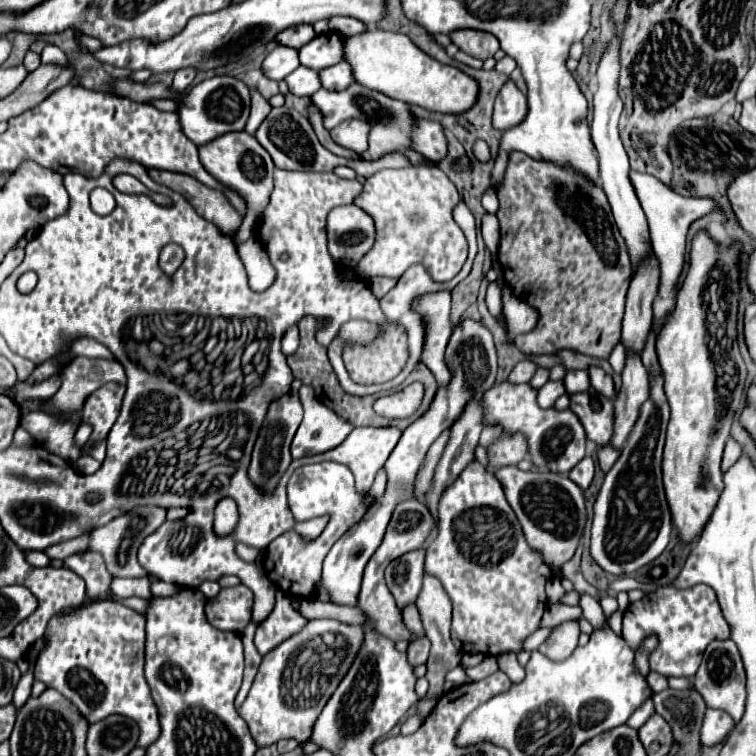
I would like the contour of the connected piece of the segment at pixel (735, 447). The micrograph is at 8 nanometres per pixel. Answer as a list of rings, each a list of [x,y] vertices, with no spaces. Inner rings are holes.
[[[732,438],[726,442],[726,448],[724,448],[724,456],[722,456],[722,472],[726,472],[742,454],[742,448],[738,442],[734,442]]]

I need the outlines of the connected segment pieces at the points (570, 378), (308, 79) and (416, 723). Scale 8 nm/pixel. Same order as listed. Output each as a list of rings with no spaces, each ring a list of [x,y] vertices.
[[[566,370],[562,382],[564,382],[566,392],[582,392],[582,390],[590,388],[590,380],[588,380],[586,370]]]
[[[298,66],[292,74],[288,74],[286,84],[288,84],[290,92],[296,96],[312,96],[318,88],[322,88],[318,72],[304,68],[304,66]]]
[[[415,714],[415,715],[411,716],[411,717],[409,717],[402,724],[401,729],[400,729],[400,733],[403,734],[403,735],[412,734],[412,733],[416,732],[416,730],[418,730],[418,728],[420,728],[421,725],[422,725],[421,716],[418,715],[418,714]]]

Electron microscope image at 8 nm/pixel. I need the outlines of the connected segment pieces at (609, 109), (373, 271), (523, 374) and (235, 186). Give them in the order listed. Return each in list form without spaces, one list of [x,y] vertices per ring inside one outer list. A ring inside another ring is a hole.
[[[614,40],[610,44],[610,48],[604,52],[604,56],[598,64],[598,90],[594,94],[594,120],[592,120],[590,130],[592,130],[592,142],[596,146],[596,154],[598,154],[598,162],[600,162],[600,186],[612,208],[618,232],[626,242],[630,264],[632,264],[632,276],[634,276],[638,272],[640,264],[644,260],[652,258],[650,230],[648,230],[646,214],[644,214],[638,198],[634,196],[634,188],[630,186],[630,178],[626,178],[626,170],[630,170],[630,166],[628,166],[626,150],[618,136],[618,118],[622,112],[622,100],[618,98],[616,84],[618,84],[618,40]]]
[[[402,168],[376,172],[354,198],[354,204],[370,214],[376,226],[376,242],[358,266],[362,266],[370,278],[388,276],[398,280],[414,262],[422,262],[434,280],[454,278],[468,256],[468,242],[452,218],[452,206],[458,202],[460,194],[442,170]]]
[[[522,360],[514,366],[514,370],[510,372],[508,376],[508,382],[512,384],[522,384],[522,382],[528,382],[536,372],[536,366],[530,362],[530,360]]]
[[[238,132],[238,134],[224,134],[222,138],[200,146],[200,162],[212,178],[216,178],[224,188],[236,192],[246,202],[244,222],[234,236],[236,246],[246,242],[248,238],[256,236],[258,224],[262,222],[264,208],[268,206],[270,192],[272,192],[274,162],[270,158],[270,154],[260,146],[260,142],[254,136],[250,136],[246,132]]]

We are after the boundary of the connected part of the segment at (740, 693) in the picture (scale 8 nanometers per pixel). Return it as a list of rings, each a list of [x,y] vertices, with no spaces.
[[[718,640],[706,648],[702,664],[694,676],[694,686],[706,700],[708,708],[724,710],[734,718],[734,722],[740,722],[744,714],[744,702],[746,702],[746,674],[738,648],[734,646],[732,640]]]

